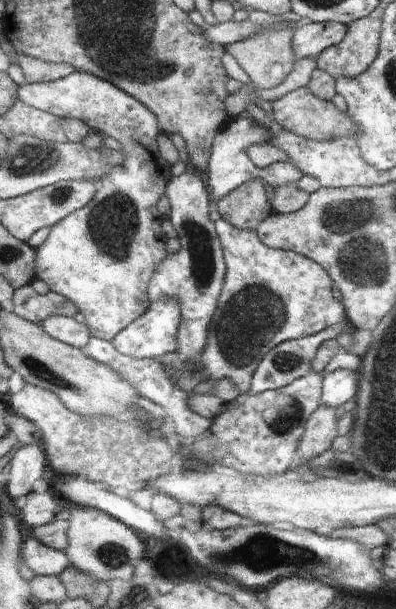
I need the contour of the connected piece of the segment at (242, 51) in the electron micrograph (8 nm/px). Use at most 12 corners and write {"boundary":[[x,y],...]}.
{"boundary":[[291,27],[227,44],[257,89],[278,87],[295,61]]}

